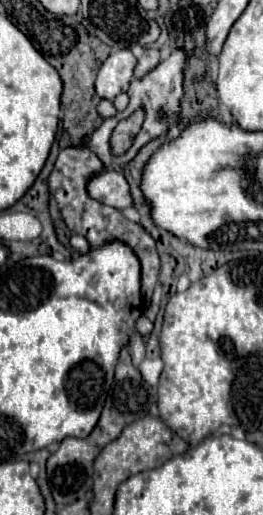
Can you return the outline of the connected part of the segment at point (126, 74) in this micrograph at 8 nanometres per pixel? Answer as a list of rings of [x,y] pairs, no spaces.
[[[115,50],[109,54],[109,58],[103,62],[103,66],[97,72],[95,90],[101,98],[113,100],[119,92],[127,92],[129,82],[133,78],[133,68],[137,60],[131,54],[131,50]]]

